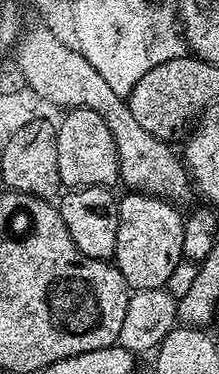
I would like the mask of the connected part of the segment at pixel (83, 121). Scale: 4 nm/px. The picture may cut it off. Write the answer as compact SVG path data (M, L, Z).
M69 108L63 115L65 117L58 121L56 130L61 186L69 190L85 189L91 185L115 186L120 181L120 164L114 135L110 127L106 127L106 119L102 119L97 111L83 108Z

